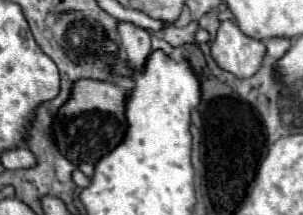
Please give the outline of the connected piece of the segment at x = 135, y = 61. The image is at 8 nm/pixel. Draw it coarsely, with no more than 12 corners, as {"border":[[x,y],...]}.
{"border":[[130,22],[118,24],[122,48],[134,70],[146,66],[150,34]]}

